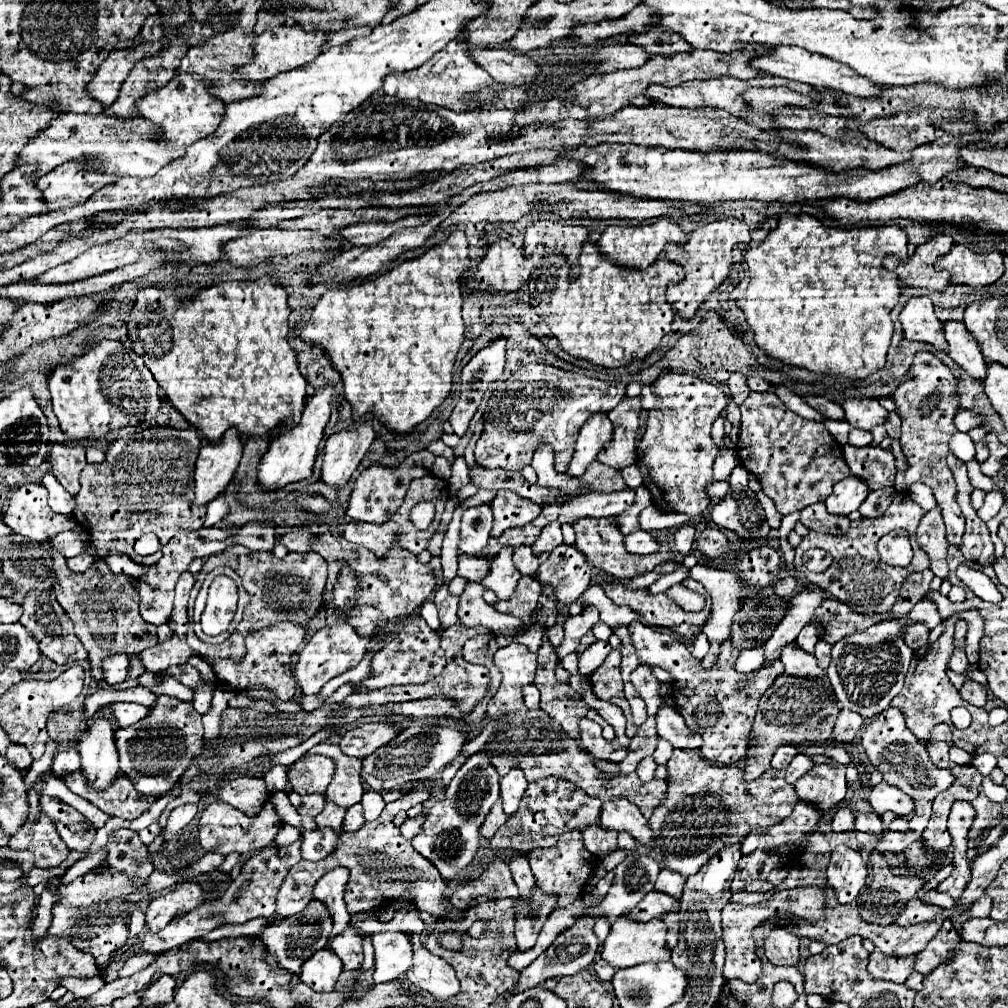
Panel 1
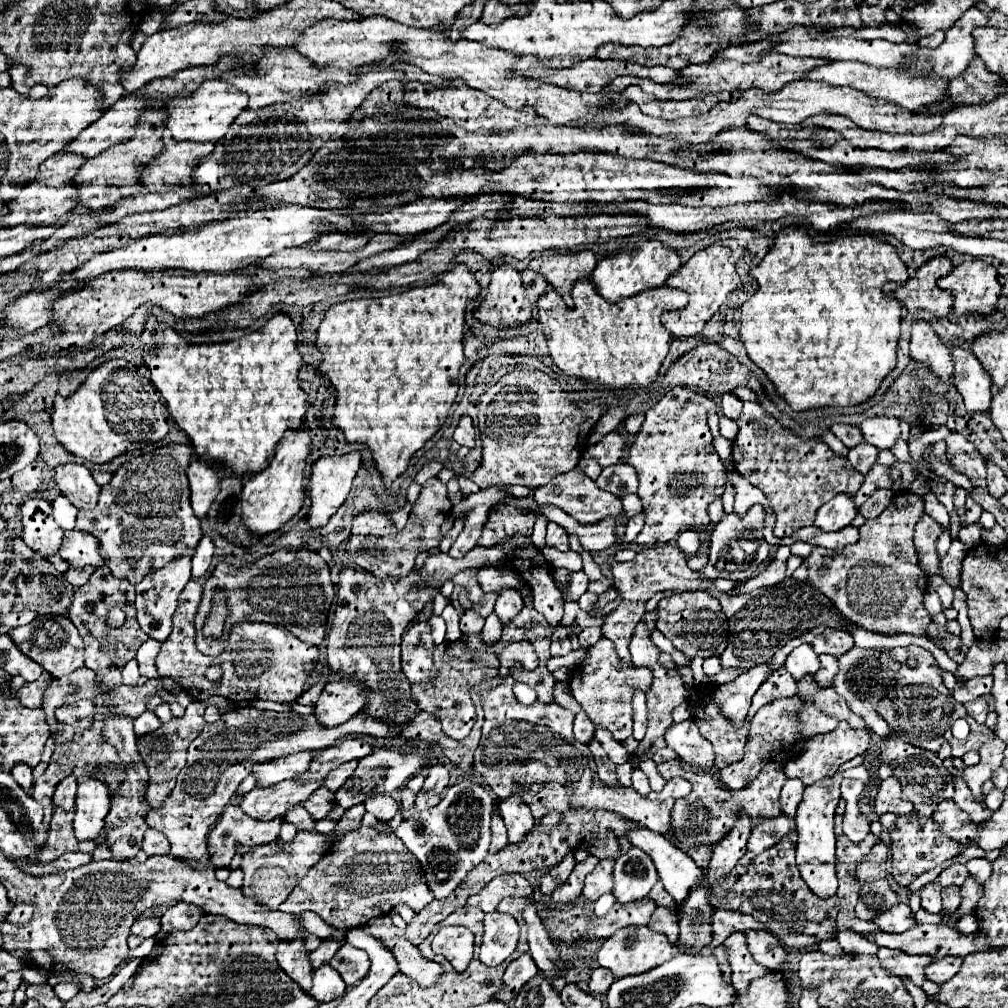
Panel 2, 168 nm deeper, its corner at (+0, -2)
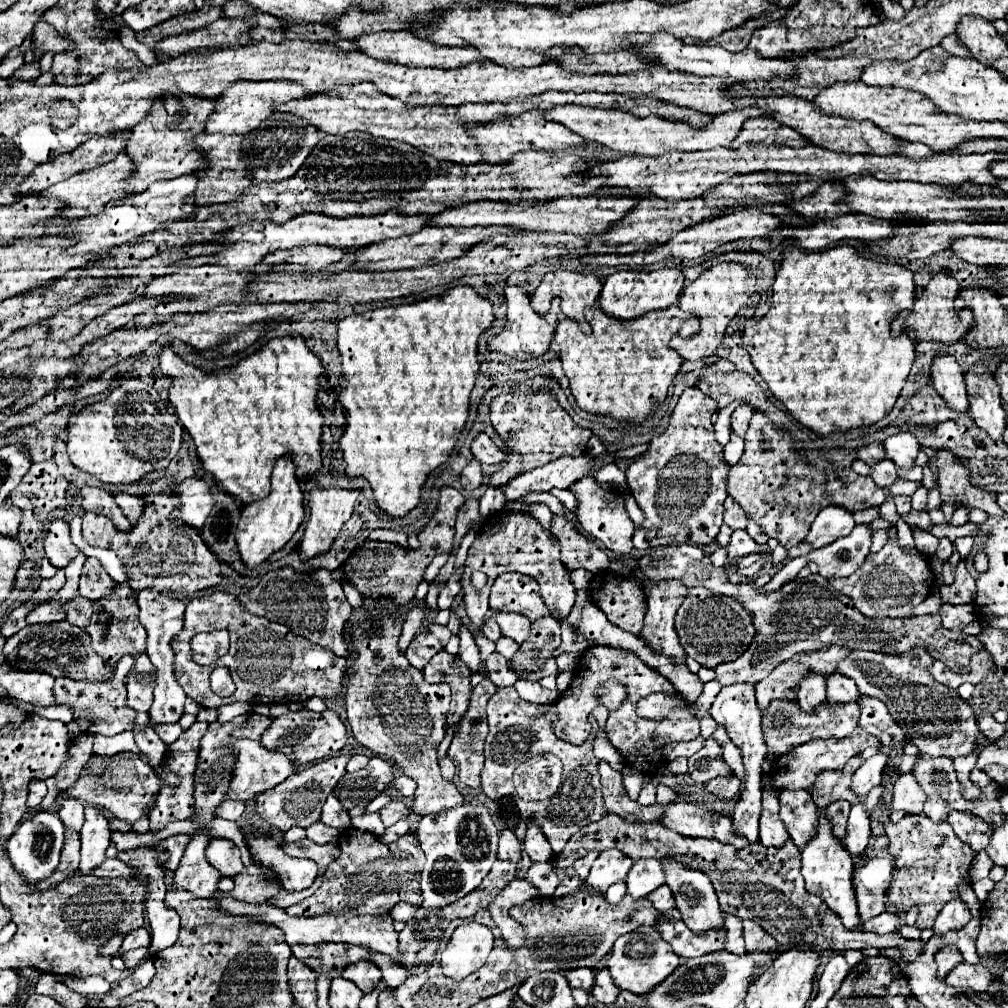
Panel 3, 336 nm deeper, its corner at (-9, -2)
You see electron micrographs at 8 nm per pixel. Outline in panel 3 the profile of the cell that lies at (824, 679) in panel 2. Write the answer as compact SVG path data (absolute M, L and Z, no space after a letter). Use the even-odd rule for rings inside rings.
M828 675L826 685L828 685L828 703L830 705L852 703L860 697L856 683L844 675Z

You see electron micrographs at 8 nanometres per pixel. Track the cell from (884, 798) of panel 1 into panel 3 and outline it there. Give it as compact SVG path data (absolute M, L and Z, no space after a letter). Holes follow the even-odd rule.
M904 773L894 783L894 797L892 797L892 809L906 811L906 813L922 813L922 805L926 801L926 793L918 785L916 777L912 773Z

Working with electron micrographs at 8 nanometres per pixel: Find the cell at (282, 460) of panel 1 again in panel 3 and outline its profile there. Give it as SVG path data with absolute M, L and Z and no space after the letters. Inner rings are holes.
M282 457L276 461L272 471L272 491L264 501L256 501L252 505L246 505L242 509L242 517L238 521L236 531L236 543L238 553L242 557L242 563L248 569L256 569L260 563L264 563L274 551L280 551L292 535L298 531L302 519L304 519L304 507L302 507L302 489L298 477L294 477L294 463L290 457Z

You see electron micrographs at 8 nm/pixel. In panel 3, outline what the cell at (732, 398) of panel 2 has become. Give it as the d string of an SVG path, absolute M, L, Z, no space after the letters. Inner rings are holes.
M738 405L738 407L736 407L736 411L732 413L732 419L730 419L730 421L732 421L732 431L734 431L736 435L744 437L752 413L754 413L754 411L752 411L748 405Z

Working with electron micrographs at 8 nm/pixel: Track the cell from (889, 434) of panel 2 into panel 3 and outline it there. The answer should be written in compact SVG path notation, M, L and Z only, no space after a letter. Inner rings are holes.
M898 433L884 441L884 449L888 459L894 461L896 467L912 469L918 457L920 445L916 445L916 437L912 437L912 433Z

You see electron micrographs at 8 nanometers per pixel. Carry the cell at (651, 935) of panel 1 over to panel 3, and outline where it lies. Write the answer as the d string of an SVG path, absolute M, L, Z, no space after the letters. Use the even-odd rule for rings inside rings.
M656 929L652 931L632 931L626 933L622 937L616 939L614 947L612 947L612 955L608 959L608 969L612 975L612 981L618 989L622 991L632 991L636 995L648 995L648 991L652 991L660 981L664 981L676 967L678 967L680 957L676 957L676 953L672 953L672 947L660 937L660 933L656 933ZM634 959L646 959L646 961L634 961ZM640 971L640 975L638 975Z

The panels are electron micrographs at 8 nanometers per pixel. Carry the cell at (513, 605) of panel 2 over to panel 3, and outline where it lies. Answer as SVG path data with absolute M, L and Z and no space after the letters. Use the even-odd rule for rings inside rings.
M489 610L485 619L494 617L496 623L500 625L500 631L504 637L514 639L516 643L524 643L530 633L530 621L526 617L520 617L516 613L496 612Z

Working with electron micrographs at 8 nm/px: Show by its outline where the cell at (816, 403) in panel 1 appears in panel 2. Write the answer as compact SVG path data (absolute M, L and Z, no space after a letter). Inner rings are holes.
M837 423L831 427L831 431L835 433L835 437L845 445L845 447L855 447L857 443L863 441L863 435L859 433L859 429L855 425L843 425Z

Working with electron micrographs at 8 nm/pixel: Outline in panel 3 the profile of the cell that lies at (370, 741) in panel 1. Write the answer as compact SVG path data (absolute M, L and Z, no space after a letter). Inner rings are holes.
M342 753L342 755L334 755L328 757L324 761L318 761L302 771L292 773L288 779L284 779L282 783L278 783L274 789L264 791L256 797L256 811L258 815L268 821L270 825L274 825L276 829L280 829L282 833L286 833L292 827L302 827L308 829L312 823L320 821L320 811L322 805L326 801L326 797L332 793L334 785L338 783L338 779L344 775L344 767L348 763L350 755Z

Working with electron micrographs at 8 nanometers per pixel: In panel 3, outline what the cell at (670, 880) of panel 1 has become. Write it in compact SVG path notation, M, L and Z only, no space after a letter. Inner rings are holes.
M662 885L658 887L656 891L652 891L648 895L648 899L652 901L652 905L660 911L660 913L666 913L670 909L674 909L674 897L672 897L672 891L668 889L668 885Z

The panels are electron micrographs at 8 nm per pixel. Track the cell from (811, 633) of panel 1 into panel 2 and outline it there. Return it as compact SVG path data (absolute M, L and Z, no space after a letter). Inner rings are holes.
M801 643L799 647L795 647L789 653L785 667L793 675L793 679L799 679L799 677L805 677L805 675L813 675L815 669L819 669L819 659L817 659L811 645Z

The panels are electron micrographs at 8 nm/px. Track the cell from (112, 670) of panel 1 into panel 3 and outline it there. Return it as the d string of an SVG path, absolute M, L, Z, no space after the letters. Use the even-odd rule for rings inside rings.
M142 653L136 657L132 671L126 677L128 701L126 707L134 711L148 711L152 705L152 691L156 685L156 667L148 661L148 655Z

